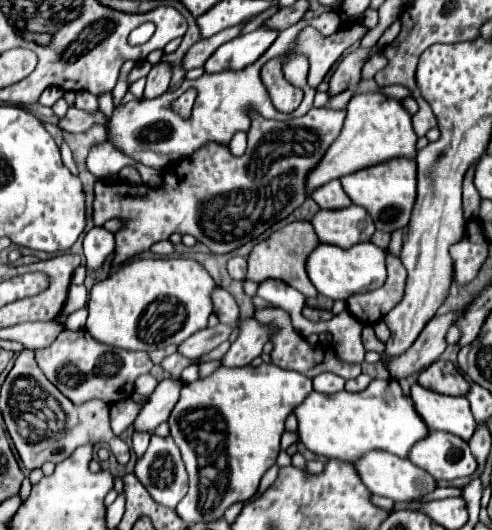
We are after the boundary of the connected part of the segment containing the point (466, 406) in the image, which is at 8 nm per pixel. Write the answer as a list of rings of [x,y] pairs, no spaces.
[[[418,383],[412,385],[410,397],[414,401],[414,409],[420,413],[430,431],[448,431],[464,441],[468,441],[476,431],[476,421],[470,413],[470,403],[466,397],[440,395]]]

